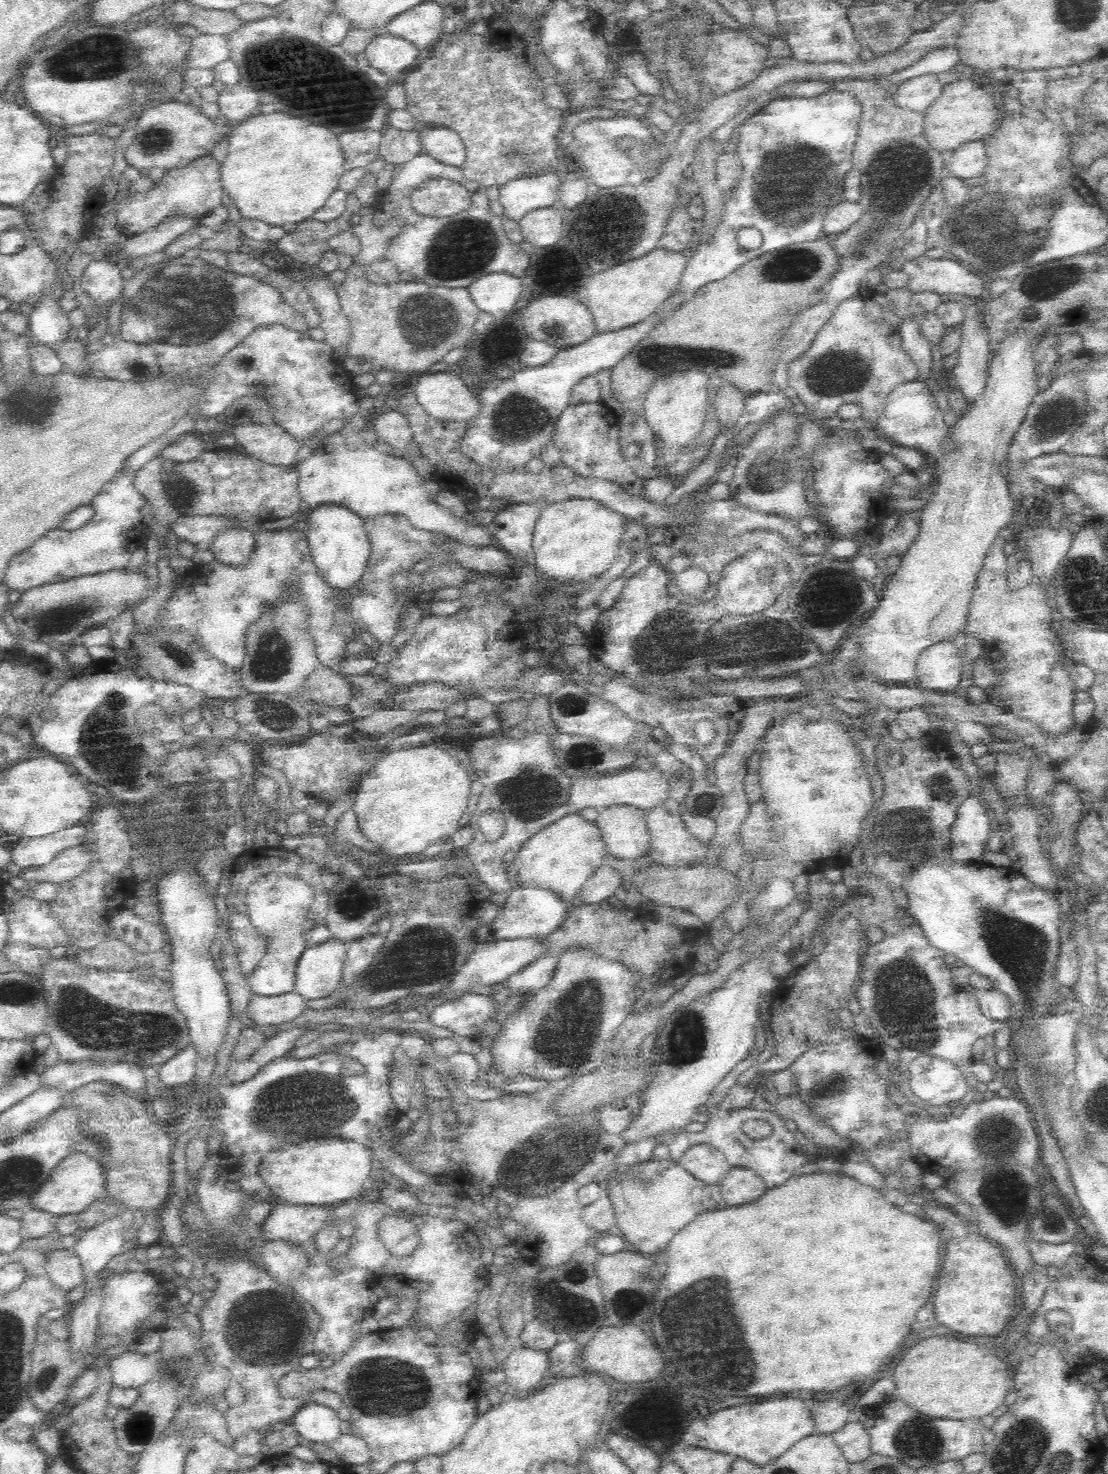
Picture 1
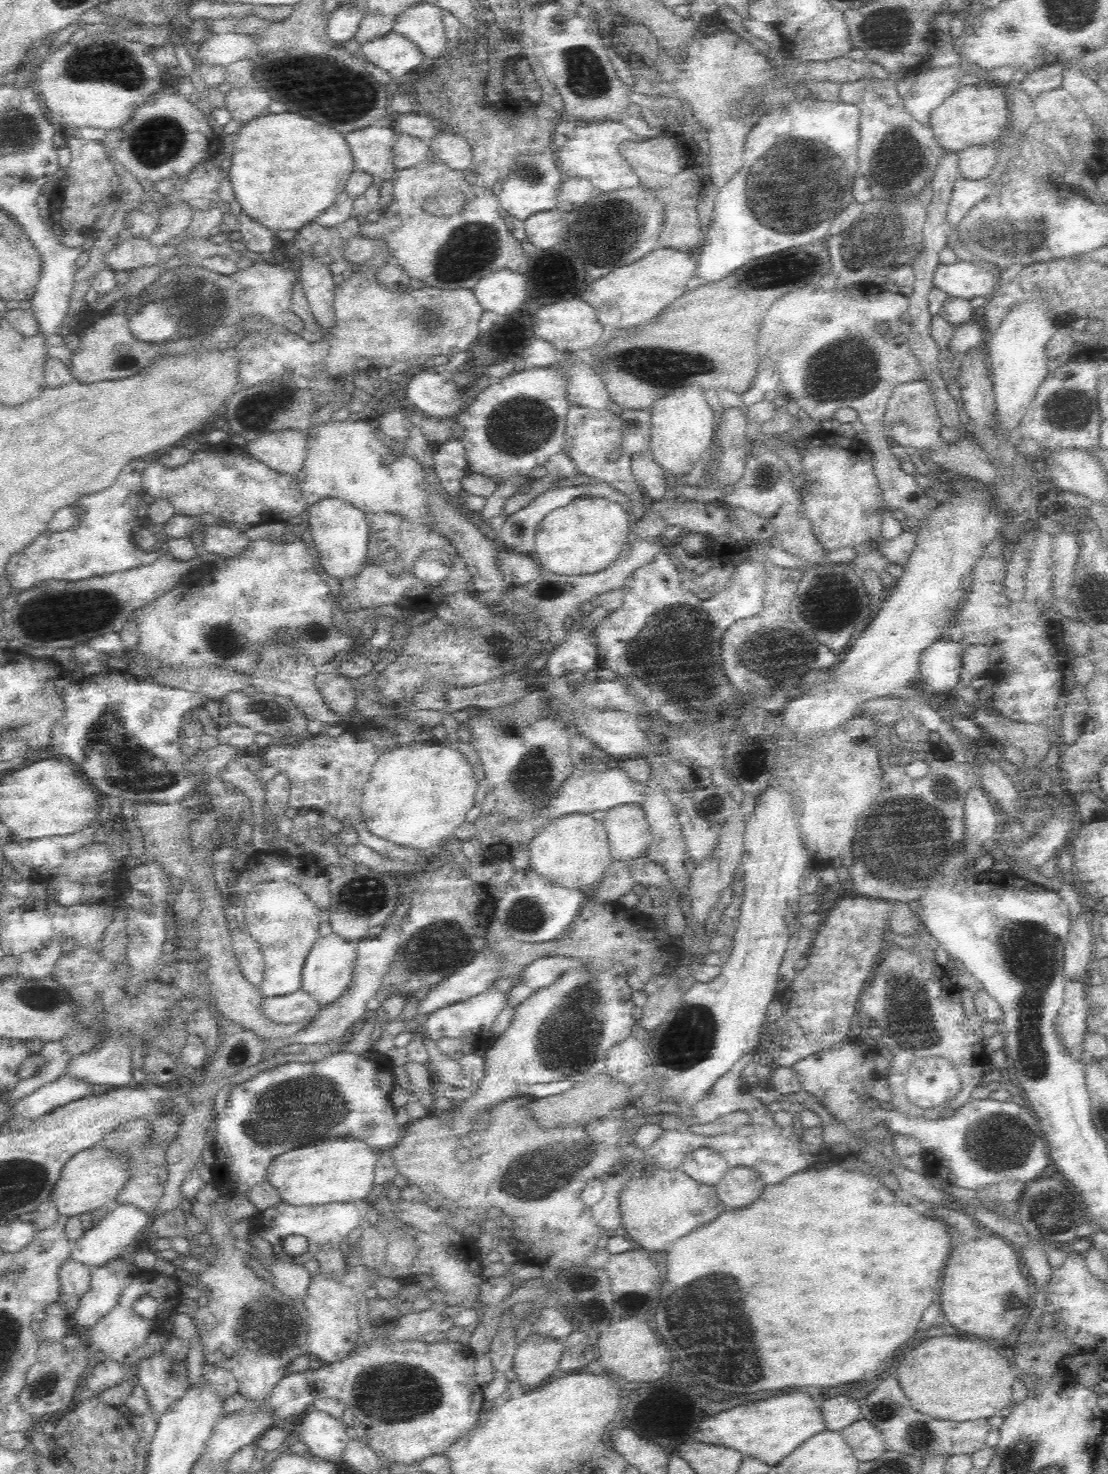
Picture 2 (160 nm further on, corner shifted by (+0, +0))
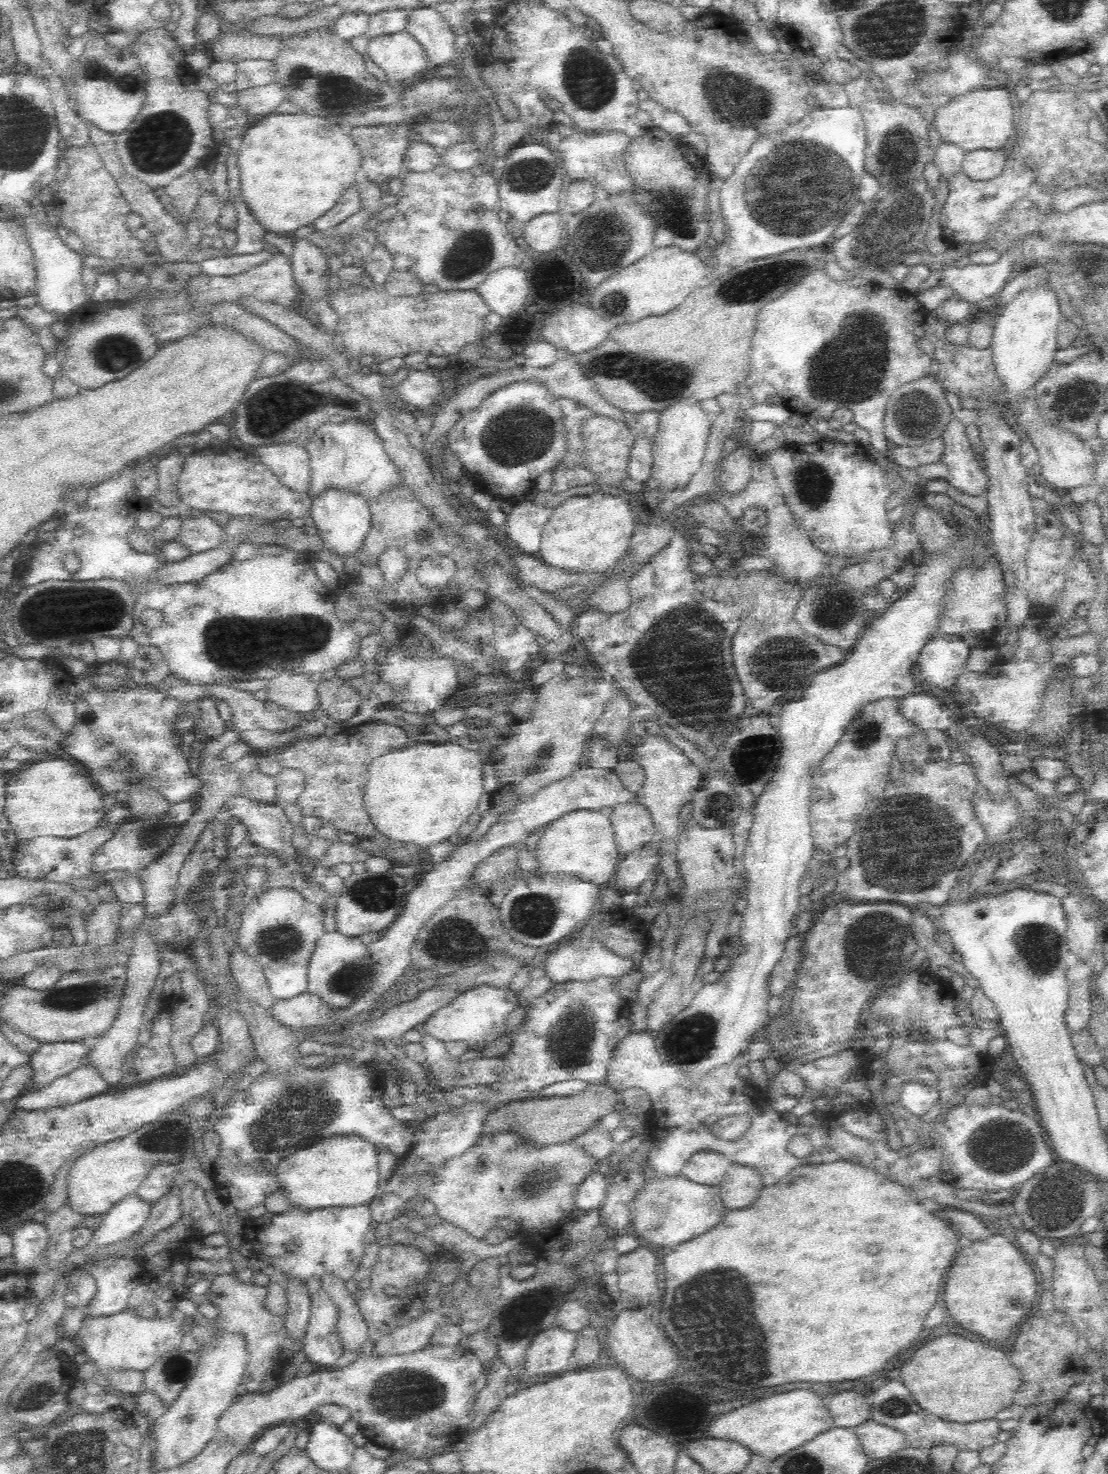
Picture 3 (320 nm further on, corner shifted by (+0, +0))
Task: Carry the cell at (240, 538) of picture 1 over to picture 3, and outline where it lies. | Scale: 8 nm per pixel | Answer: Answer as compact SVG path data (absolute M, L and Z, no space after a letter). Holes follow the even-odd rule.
M205 513L199 518L184 519L177 537L192 553L203 553L227 543L225 535L224 527Z

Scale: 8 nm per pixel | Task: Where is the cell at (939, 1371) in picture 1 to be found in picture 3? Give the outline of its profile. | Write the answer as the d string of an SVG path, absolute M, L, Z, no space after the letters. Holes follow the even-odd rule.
M948 1334L930 1340L902 1364L902 1382L924 1411L950 1422L966 1423L994 1418L998 1410L1010 1406L1022 1378L1002 1350Z

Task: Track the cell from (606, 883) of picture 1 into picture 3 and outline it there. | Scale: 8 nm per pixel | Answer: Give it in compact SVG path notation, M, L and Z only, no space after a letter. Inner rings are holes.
M650 845L623 856L614 869L613 888L621 894L636 892L644 880L651 878L661 857Z

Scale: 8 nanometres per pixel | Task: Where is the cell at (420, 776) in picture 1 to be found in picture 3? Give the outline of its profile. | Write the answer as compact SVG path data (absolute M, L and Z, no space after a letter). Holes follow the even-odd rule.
M408 744L404 749L392 750L382 758L373 760L369 768L369 778L364 789L363 805L376 830L390 841L428 849L438 842L448 841L472 812L478 808L482 786L483 751L467 750L460 744Z

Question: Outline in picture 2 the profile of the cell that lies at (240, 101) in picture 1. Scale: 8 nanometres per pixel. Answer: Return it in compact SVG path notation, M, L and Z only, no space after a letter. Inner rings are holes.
M246 86L246 87L232 87L229 91L224 93L222 106L230 112L231 118L234 119L240 125L258 118L264 114L268 113L269 104L273 101L270 98L270 94L264 91L262 87Z

